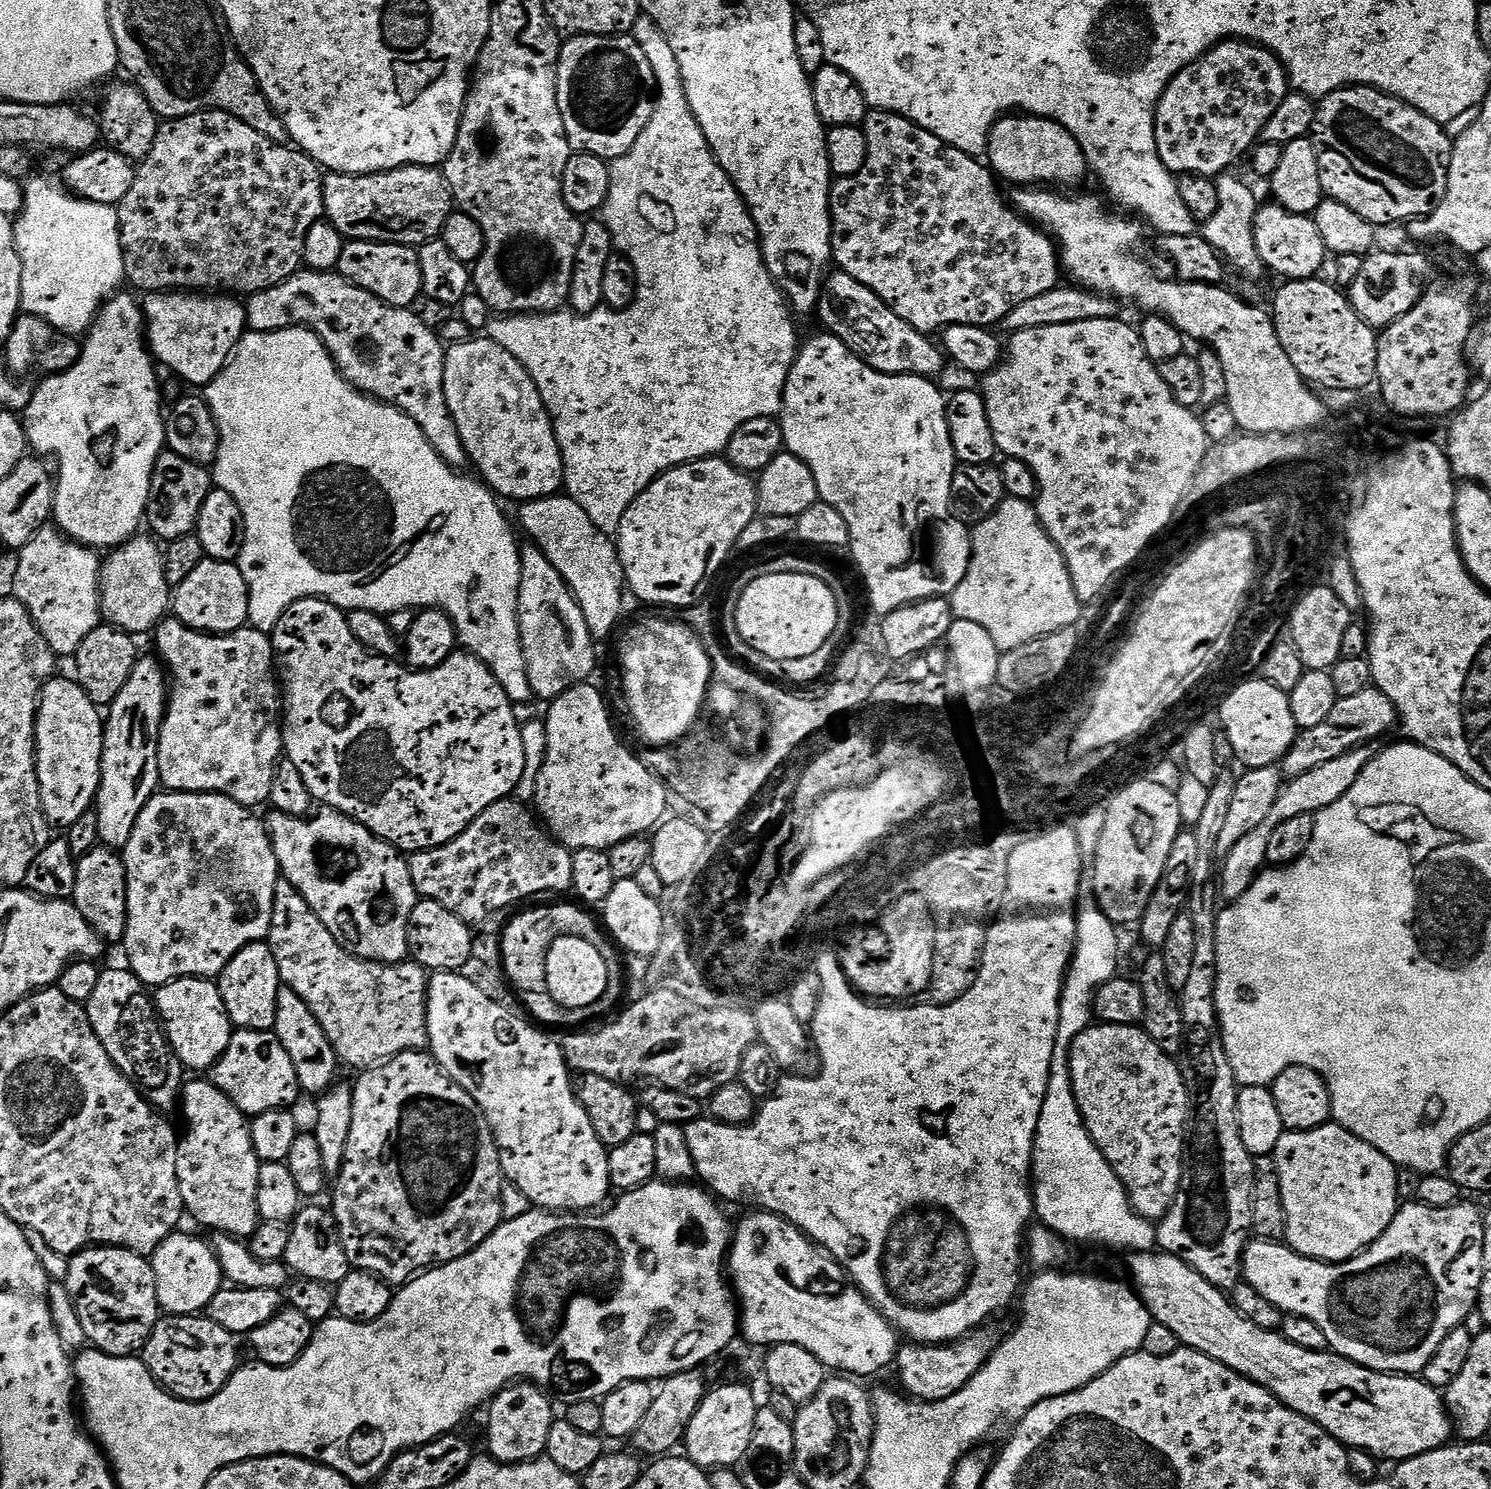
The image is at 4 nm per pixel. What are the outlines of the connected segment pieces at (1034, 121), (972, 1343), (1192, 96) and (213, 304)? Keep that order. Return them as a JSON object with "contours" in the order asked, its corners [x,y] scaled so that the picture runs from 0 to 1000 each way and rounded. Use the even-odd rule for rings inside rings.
{"contours":[[[[671,77],[663,89],[661,105],[662,102],[665,115],[671,122],[679,121],[681,125],[722,124],[730,115],[730,107],[721,93],[710,81],[697,78]]],[[[663,893],[650,895],[645,900],[637,900],[634,903],[616,903],[609,901],[602,907],[600,919],[604,923],[603,931],[611,940],[622,942],[637,939],[637,936],[643,936],[659,920],[659,917],[665,911],[669,902]]],[[[824,26],[797,43],[781,58],[775,69],[775,100],[787,117],[816,120],[829,107],[831,102],[839,100],[850,83],[856,72],[865,61],[864,49],[858,40],[850,32]]],[[[113,195],[112,196],[100,196],[96,199],[95,210],[98,221],[98,230],[100,236],[108,245],[111,244],[115,250],[119,250],[126,258],[139,259],[147,253],[153,244],[157,232],[161,230],[161,226],[165,222],[165,207],[160,201],[153,197],[129,197],[126,195]]]]}

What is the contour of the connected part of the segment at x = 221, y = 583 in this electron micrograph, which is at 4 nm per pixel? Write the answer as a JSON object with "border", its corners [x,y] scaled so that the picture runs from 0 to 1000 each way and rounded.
{"border":[[[135,375],[133,380],[120,391],[121,392],[119,395],[117,393],[114,400],[114,411],[126,422],[140,426],[152,426],[167,418],[166,394],[160,378]]]}

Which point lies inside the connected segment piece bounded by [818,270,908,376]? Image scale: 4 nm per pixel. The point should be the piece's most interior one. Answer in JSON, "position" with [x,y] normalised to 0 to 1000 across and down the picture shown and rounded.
{"position":[581,218]}

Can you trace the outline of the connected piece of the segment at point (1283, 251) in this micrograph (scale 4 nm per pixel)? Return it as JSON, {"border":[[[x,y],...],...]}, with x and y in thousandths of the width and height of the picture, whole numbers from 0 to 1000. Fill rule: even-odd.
{"border":[[[855,136],[843,139],[842,151],[841,152],[841,163],[844,165],[844,171],[846,173],[848,181],[851,183],[856,183],[864,188],[879,188],[888,177],[889,167],[887,163],[887,157],[884,157],[884,152],[879,144],[871,145],[863,141]]]}

